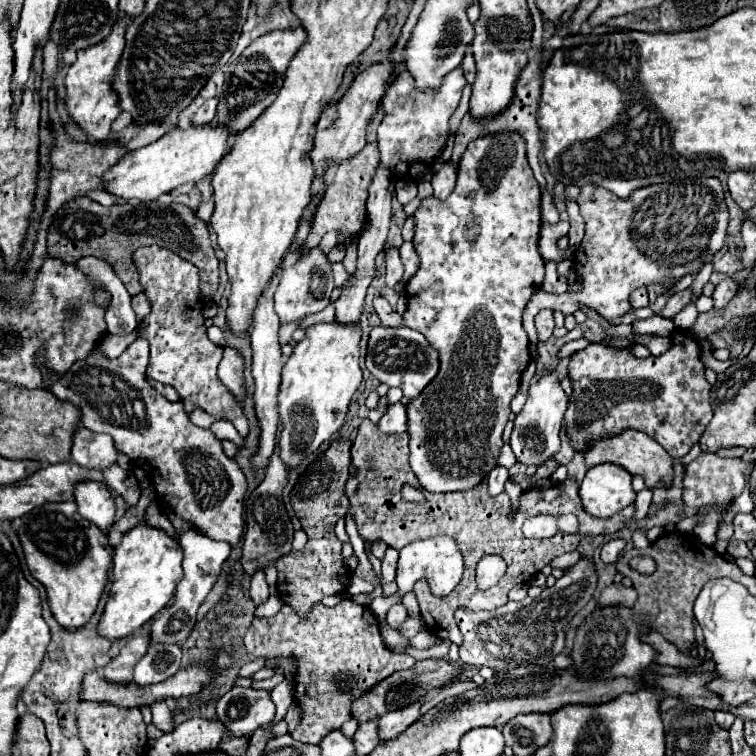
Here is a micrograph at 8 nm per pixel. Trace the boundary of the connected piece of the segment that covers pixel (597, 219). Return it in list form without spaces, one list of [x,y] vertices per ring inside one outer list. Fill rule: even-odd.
[[[694,177],[694,179],[680,179],[660,185],[640,187],[630,193],[628,199],[620,199],[612,195],[604,187],[584,185],[576,199],[580,207],[580,215],[584,219],[584,239],[580,243],[580,257],[574,257],[574,271],[582,279],[580,293],[563,293],[554,295],[538,289],[532,295],[525,307],[522,323],[532,344],[537,345],[539,340],[534,324],[535,316],[543,309],[558,309],[562,313],[574,313],[580,305],[594,309],[604,319],[616,319],[630,311],[628,297],[634,289],[644,287],[648,283],[668,283],[670,287],[674,281],[682,279],[688,273],[698,273],[700,267],[712,259],[712,255],[722,249],[726,239],[728,227],[728,211],[724,205],[724,191],[718,179],[714,177]],[[676,253],[682,255],[682,261],[676,259]]]

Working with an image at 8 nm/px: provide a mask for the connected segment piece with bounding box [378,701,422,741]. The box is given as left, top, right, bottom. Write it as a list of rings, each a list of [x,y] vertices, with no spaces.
[[[422,701],[420,703],[414,703],[412,707],[406,707],[404,711],[392,711],[388,715],[382,715],[380,721],[378,721],[378,735],[380,735],[380,741],[390,741],[390,739],[396,739],[404,729],[408,729],[412,723],[418,721]]]

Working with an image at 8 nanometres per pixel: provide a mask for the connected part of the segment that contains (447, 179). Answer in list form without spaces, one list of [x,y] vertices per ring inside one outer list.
[[[446,161],[432,177],[432,187],[434,187],[434,197],[446,199],[446,195],[452,193],[452,187],[456,183],[456,165],[452,161]]]

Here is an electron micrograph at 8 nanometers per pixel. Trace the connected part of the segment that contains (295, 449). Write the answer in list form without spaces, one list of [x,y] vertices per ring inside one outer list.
[[[330,321],[330,323],[316,323],[316,325],[310,325],[310,327],[306,329],[306,337],[304,337],[300,343],[296,343],[294,353],[290,355],[290,359],[286,361],[286,365],[284,365],[284,369],[282,369],[282,385],[280,385],[280,393],[278,393],[278,411],[280,411],[280,421],[284,423],[284,431],[282,431],[282,437],[280,437],[280,457],[282,457],[282,461],[286,463],[286,467],[296,467],[304,457],[312,455],[326,439],[332,437],[332,433],[336,433],[336,431],[342,427],[342,423],[344,423],[344,419],[346,419],[346,413],[348,413],[348,403],[350,403],[352,395],[356,393],[358,385],[362,383],[362,369],[360,369],[360,365],[358,365],[358,361],[360,361],[360,337],[362,337],[362,331],[360,331],[358,325],[340,325],[340,323],[336,323],[336,321]]]

